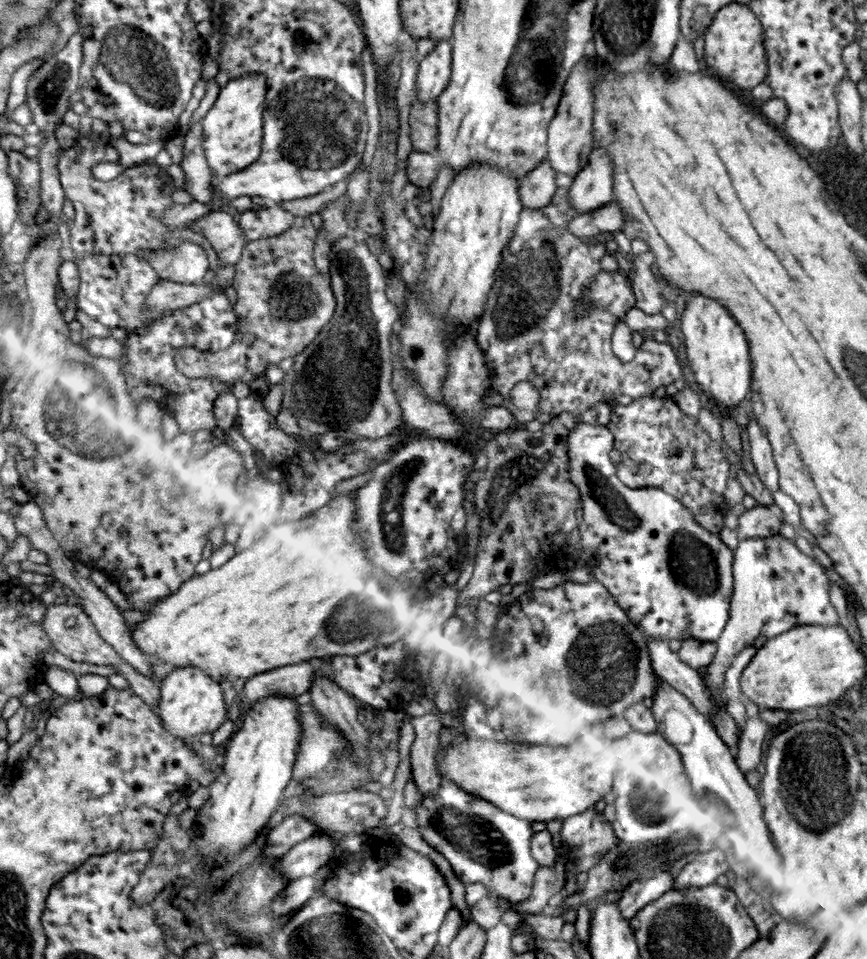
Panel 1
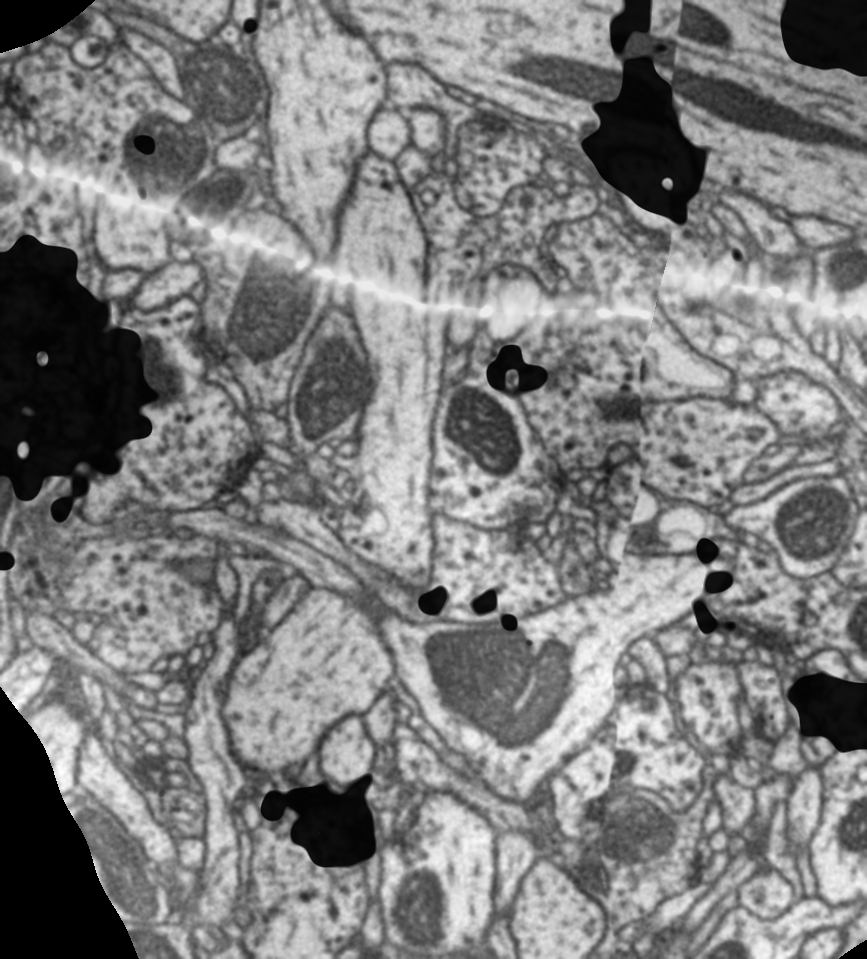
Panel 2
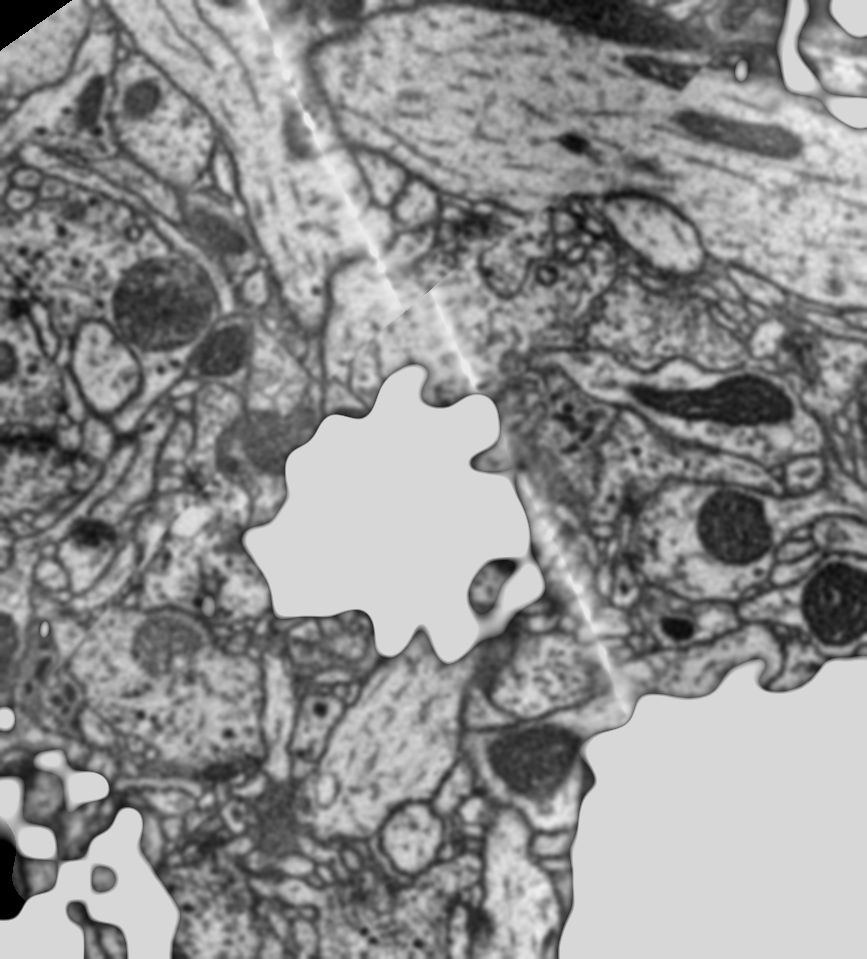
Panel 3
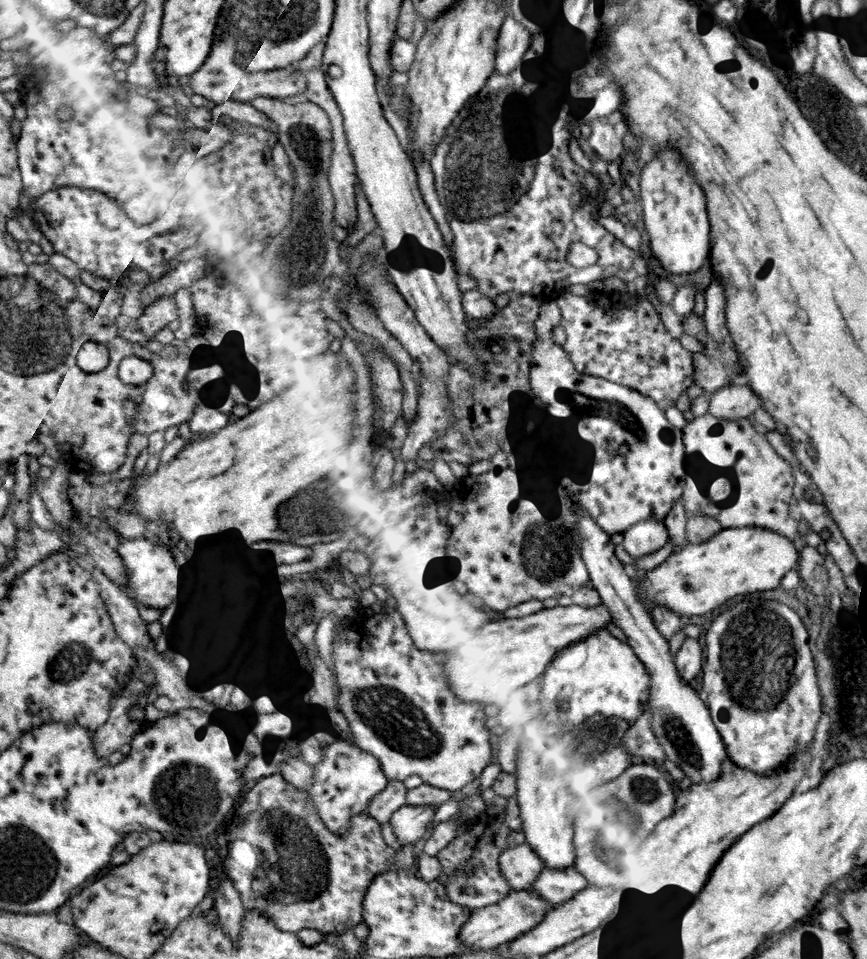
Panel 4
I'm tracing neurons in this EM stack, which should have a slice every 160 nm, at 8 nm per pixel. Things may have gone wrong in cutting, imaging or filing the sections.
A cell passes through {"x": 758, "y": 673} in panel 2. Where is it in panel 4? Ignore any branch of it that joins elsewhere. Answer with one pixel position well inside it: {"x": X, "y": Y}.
{"x": 398, "y": 708}

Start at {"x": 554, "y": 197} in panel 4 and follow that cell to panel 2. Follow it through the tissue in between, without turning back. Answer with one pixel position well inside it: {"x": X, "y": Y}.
{"x": 460, "y": 247}

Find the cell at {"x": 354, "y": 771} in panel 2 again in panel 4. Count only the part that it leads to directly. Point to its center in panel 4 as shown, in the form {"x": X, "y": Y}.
{"x": 155, "y": 577}

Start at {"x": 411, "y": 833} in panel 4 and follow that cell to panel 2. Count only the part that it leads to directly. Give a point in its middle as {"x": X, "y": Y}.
{"x": 737, "y": 803}

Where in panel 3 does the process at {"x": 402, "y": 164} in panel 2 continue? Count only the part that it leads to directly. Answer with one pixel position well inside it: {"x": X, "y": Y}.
{"x": 411, "y": 248}

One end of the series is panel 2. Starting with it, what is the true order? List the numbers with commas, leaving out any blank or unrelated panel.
2, 3, 1, 4

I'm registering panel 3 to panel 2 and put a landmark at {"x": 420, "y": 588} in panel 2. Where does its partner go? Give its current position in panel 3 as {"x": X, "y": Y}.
{"x": 461, "y": 684}

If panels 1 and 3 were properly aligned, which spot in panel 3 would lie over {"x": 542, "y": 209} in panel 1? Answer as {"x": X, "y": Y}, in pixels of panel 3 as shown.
{"x": 392, "y": 223}

